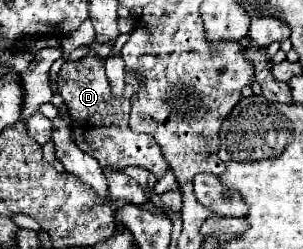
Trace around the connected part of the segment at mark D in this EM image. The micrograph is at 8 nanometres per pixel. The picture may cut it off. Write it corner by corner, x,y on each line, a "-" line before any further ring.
89,53
83,59
67,61
61,67
59,79
57,79
57,89
59,89
59,95
63,97
63,101
67,103
71,119
77,119
71,123
73,141
85,153
95,157
101,167
109,165
115,169
123,169
129,165
141,165
141,167
149,169
155,177
159,177
159,173
163,173
163,169
167,169
169,165
167,165
167,159
161,155
157,141
151,135
133,133
127,125
129,111
131,111
131,99
139,91
139,85
135,81
137,75
139,73
125,73
125,81
127,81
125,93
121,97
115,97
109,89
103,57

